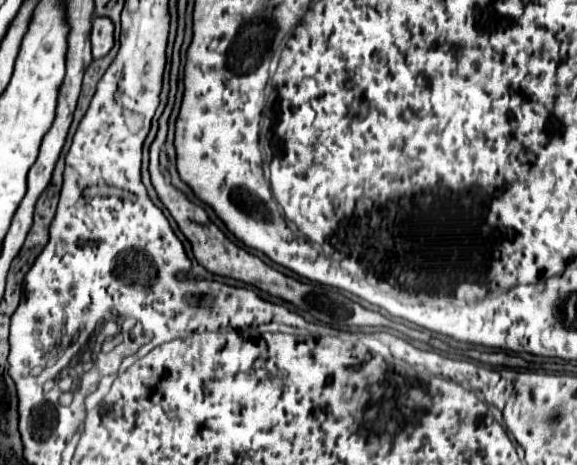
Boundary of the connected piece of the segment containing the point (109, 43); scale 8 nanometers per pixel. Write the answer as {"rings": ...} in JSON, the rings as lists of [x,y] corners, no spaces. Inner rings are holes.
{"rings":[[[93,18],[93,58],[103,58],[113,48],[113,22],[109,18]]]}

